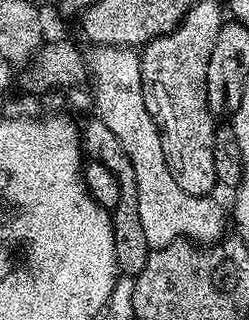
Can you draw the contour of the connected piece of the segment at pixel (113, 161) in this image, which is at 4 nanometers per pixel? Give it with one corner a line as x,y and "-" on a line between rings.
92,117
88,124
83,124
82,142
87,158
91,162
106,165
106,169
110,169
110,173
114,173
114,177
118,177
118,203
110,213
114,229
116,265
120,275
135,277
138,273
142,273
142,269
146,269
150,248
138,213
138,181
134,177
134,165
130,165
130,157
126,157
126,149
122,149
118,137
114,137
114,133
110,133
110,129
106,129
106,125
99,117

